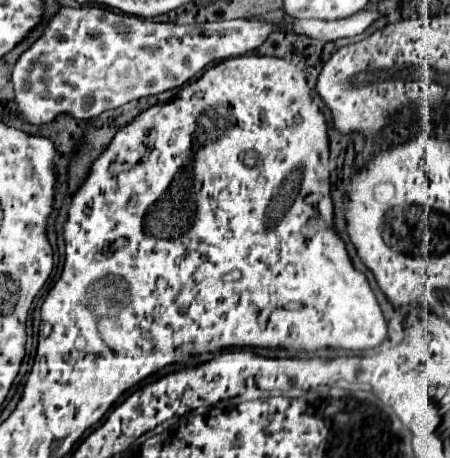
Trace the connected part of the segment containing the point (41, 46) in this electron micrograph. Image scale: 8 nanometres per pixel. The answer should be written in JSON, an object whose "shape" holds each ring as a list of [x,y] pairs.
{"shape":[[[101,6],[81,8],[59,8],[57,14],[43,22],[39,38],[19,56],[13,68],[15,100],[23,118],[31,124],[51,122],[59,114],[69,114],[75,120],[97,118],[101,112],[119,108],[127,102],[161,94],[165,90],[181,88],[209,64],[243,56],[253,52],[273,30],[275,24],[259,20],[223,20],[223,22],[193,22],[193,24],[171,24],[153,22],[141,16],[113,12]]]}

